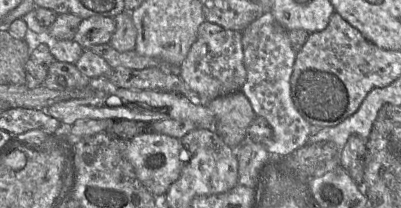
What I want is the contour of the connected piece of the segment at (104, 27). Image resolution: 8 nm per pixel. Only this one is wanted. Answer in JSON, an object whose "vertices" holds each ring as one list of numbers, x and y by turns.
{"vertices":[[92,16,83,19,74,36,74,41,84,49,93,45,107,44,115,32,115,20,111,17]]}

